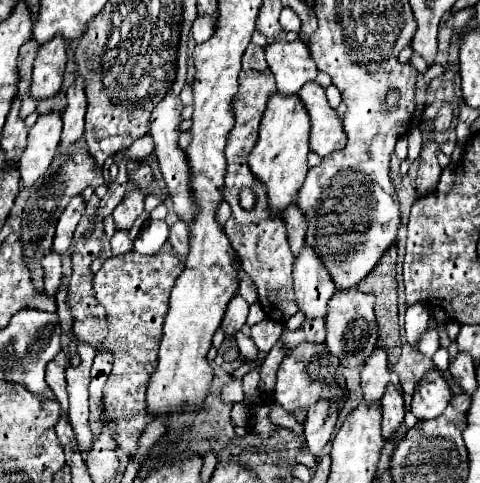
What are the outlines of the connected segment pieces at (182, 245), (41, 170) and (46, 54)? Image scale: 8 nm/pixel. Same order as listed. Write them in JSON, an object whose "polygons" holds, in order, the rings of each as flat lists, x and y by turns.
{"polygons":[[[176,221,170,229,170,237,168,237,170,245,174,247,174,251,182,257,188,255,190,251,190,231,188,231,188,225,184,225,184,221]],[[58,113,40,115,34,127,28,131,28,145,18,161,20,185,32,187,50,167,62,133,62,121]],[[54,37,48,45,42,45,32,69,30,95,36,101,52,99,62,85,62,75,66,67,66,45,62,37]]]}

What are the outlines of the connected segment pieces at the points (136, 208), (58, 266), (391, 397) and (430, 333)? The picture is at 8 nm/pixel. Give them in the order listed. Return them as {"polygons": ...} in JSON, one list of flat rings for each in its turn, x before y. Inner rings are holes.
{"polygons":[[[132,189,126,193,126,197,120,201,120,205,114,209,112,217,114,217,114,223,116,223,116,229,118,231,128,231,136,217,144,211,144,191,140,189]],[[50,251,42,259,44,267,44,285,46,285,46,295,56,299,56,291,60,289,60,277,62,277,62,257,56,255,56,251]],[[388,387,388,393,382,397,382,439,390,439,390,433,398,429,404,421,404,399,402,393]],[[428,329,422,337,420,337,420,343,418,343,418,351,426,357,434,357,434,353,440,349,440,343,438,343,438,333,436,329]]]}

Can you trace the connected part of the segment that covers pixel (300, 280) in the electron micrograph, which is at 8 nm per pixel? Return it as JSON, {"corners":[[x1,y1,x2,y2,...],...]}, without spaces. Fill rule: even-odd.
{"corners":[[304,247,294,263,294,293,298,311,302,311,306,319,324,319,334,291,336,287,332,285,322,261,316,253,312,253,312,249]]}

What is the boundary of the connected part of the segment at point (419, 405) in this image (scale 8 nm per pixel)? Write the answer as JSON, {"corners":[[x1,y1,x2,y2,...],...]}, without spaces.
{"corners":[[428,371,424,375,424,379,420,379,416,383,416,389,414,389,414,395,412,395,412,413,418,417,418,419,434,419,438,417,448,401,450,401,450,387,446,383,446,379,442,377,440,371]]}

